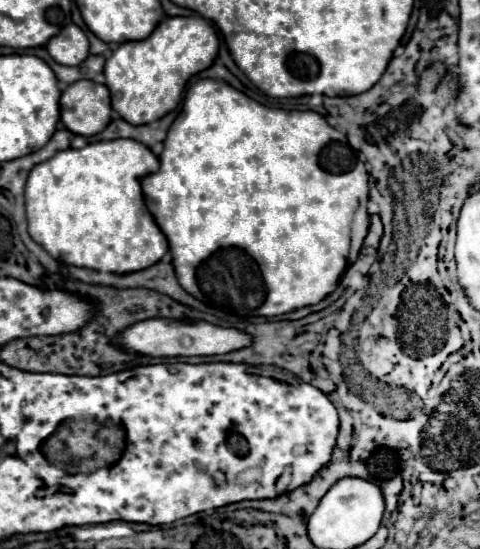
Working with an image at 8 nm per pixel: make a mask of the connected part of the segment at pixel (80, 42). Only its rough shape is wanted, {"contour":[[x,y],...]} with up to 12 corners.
{"contour":[[75,23],[49,39],[47,51],[61,65],[81,65],[89,41]]}

